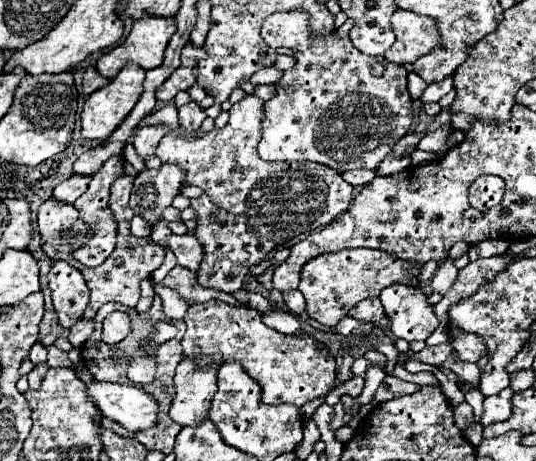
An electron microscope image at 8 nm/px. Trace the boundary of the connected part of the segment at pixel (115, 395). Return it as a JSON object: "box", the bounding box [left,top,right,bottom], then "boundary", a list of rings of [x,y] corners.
{"box":[88,382,158,432],"boundary":[[[92,382],[88,396],[98,404],[102,416],[122,424],[130,432],[154,428],[158,422],[158,402],[136,386]]]}

